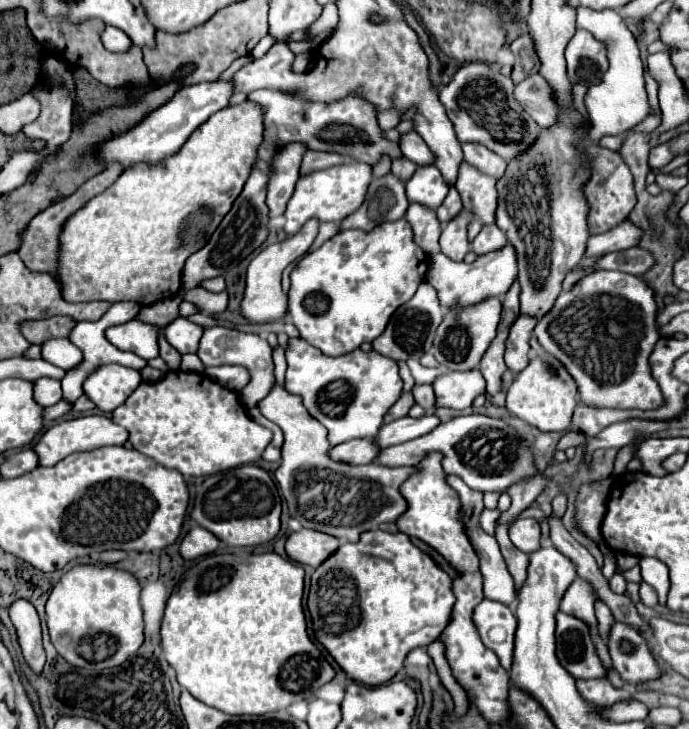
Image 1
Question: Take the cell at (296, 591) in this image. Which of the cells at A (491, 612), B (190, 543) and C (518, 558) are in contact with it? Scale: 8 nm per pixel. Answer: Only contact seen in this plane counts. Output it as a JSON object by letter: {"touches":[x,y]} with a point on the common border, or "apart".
{"A":"apart","B":{"touches":[210,554]},"C":"apart"}

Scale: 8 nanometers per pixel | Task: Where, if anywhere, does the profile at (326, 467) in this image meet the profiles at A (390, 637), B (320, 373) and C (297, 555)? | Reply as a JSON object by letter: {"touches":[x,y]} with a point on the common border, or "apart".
{"A":{"touches":[359,536]},"B":{"touches":[310,414]},"C":{"touches":[322,532]}}

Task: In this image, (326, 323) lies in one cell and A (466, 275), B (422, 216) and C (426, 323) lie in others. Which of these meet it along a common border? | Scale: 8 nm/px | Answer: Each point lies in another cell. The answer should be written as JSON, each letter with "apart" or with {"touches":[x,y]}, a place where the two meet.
{"A":{"touches":[427,268]},"B":{"touches":[413,237]},"C":{"touches":[396,309]}}

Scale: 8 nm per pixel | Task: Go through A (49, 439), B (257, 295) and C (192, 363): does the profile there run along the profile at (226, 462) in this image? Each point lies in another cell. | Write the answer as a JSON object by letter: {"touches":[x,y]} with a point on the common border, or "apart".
{"A":{"touches":[122,426]},"B":"apart","C":{"touches":[191,371]}}

